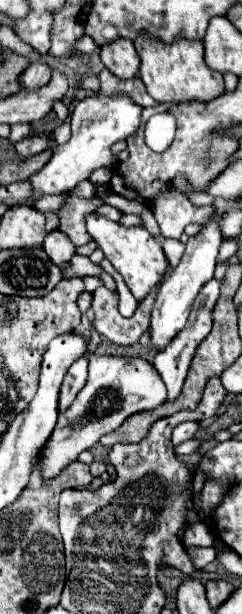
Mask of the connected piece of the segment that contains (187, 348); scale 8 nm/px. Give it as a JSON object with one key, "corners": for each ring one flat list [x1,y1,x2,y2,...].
{"corners":[[218,280,206,282,206,286,198,292,198,296,194,300,194,306,192,306,192,312,188,316,186,328,170,342,170,346,168,346,168,350,164,350,164,354,156,354,156,358,152,360,152,364,156,366,156,372,162,376,164,384,168,388,168,400,174,400,180,394,184,378,186,378,186,372,188,372,190,362,194,358,194,352,196,352,198,344,210,334,210,328,212,328,212,308,214,308,214,304,218,300,218,292,220,292,220,282]]}

